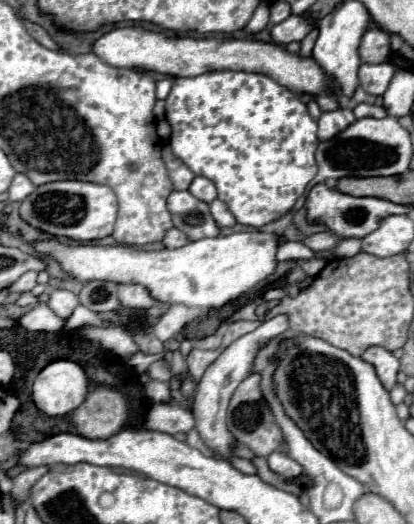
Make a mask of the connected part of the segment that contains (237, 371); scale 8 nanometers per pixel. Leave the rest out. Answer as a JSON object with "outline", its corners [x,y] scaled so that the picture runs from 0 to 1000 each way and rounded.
{"outline":[[[681,597],[681,601],[667,601],[647,613],[633,613],[609,635],[594,635],[585,639],[580,647],[570,647],[565,655],[556,655],[536,674],[531,681],[493,708],[483,731],[473,735],[473,765],[469,765],[469,800],[473,800],[473,819],[478,826],[488,830],[493,845],[531,872],[556,872],[560,861],[560,845],[565,845],[565,834],[560,826],[551,823],[546,815],[546,781],[551,781],[551,769],[556,769],[556,758],[565,750],[565,742],[580,735],[580,727],[589,727],[604,708],[609,708],[609,693],[618,685],[618,674],[628,662],[638,662],[643,655],[652,655],[662,643],[681,639],[686,632],[696,628],[696,605]]]}

